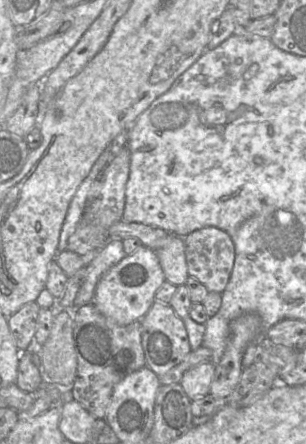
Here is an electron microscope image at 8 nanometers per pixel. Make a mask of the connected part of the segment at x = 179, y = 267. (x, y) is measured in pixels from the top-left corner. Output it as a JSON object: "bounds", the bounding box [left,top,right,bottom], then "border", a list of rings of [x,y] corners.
{"bounds":[153,233,189,286],"border":[[[169,233],[162,245],[153,250],[163,269],[165,280],[175,286],[185,285],[189,274],[184,238]]]}

